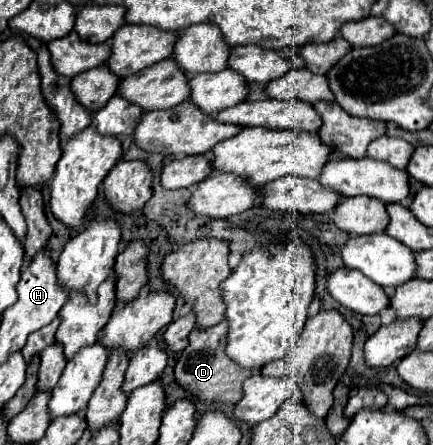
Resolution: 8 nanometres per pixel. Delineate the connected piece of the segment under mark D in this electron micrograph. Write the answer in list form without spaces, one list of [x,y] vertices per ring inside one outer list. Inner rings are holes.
[[[222,320],[216,326],[210,328],[194,328],[190,332],[190,344],[184,348],[184,352],[180,352],[178,362],[176,362],[176,380],[178,384],[194,398],[202,398],[202,400],[214,400],[218,404],[236,404],[242,400],[244,392],[242,392],[242,382],[254,374],[258,374],[260,370],[250,370],[250,368],[242,368],[240,364],[236,364],[234,360],[228,358],[226,350],[226,334],[228,334],[228,322]]]

